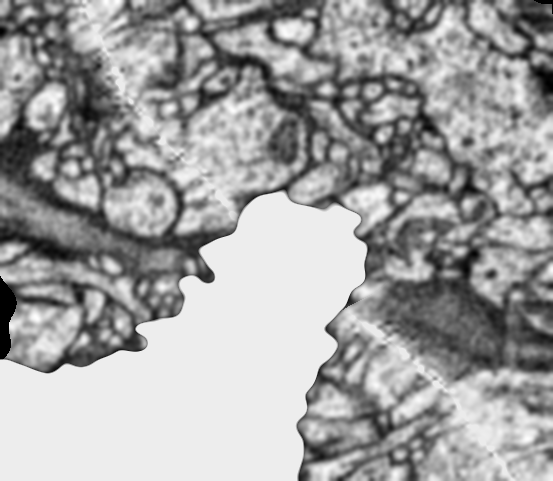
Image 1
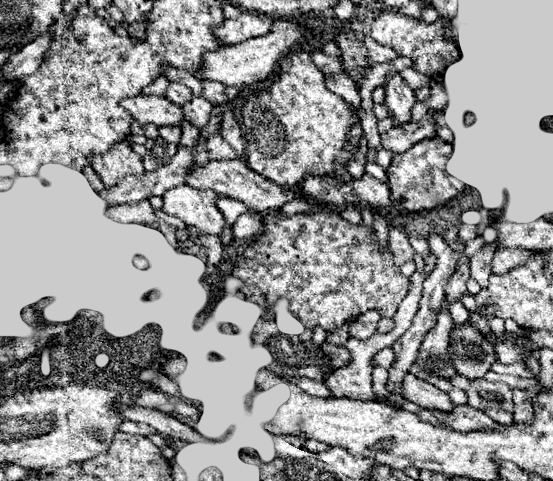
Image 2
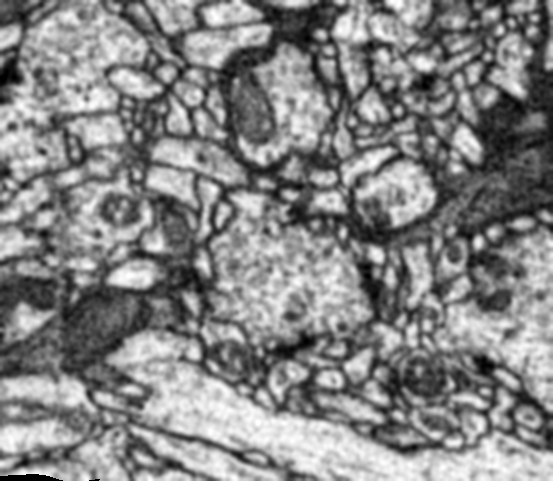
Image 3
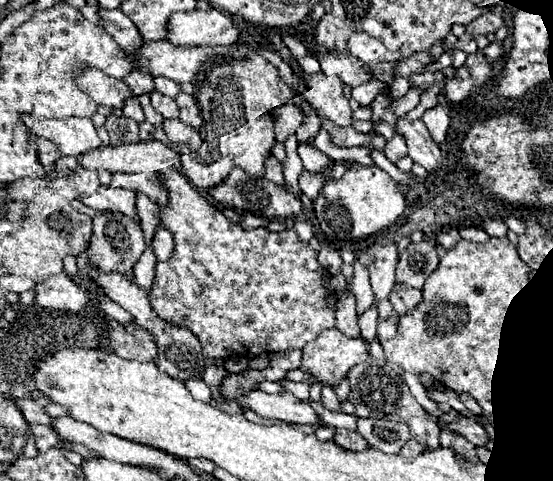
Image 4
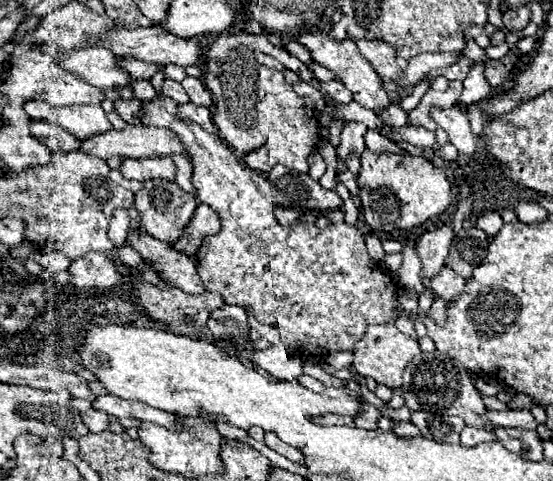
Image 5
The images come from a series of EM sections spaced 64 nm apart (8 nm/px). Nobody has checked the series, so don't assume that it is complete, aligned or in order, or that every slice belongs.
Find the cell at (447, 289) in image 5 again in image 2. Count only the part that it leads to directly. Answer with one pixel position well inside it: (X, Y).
(503, 261)

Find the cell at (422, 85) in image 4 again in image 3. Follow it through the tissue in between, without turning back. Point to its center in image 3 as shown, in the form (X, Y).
(473, 71)

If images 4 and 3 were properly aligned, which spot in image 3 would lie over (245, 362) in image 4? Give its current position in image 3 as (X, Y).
(288, 356)

